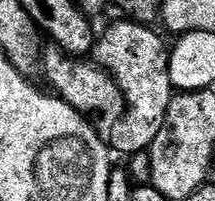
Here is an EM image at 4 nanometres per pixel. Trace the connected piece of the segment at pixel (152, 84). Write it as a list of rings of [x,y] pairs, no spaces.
[[[122,21],[107,27],[95,40],[93,59],[104,71],[115,78],[121,89],[125,110],[114,120],[109,147],[130,157],[138,151],[147,151],[161,129],[164,117],[173,98],[169,77],[169,43],[166,43],[150,26]]]

